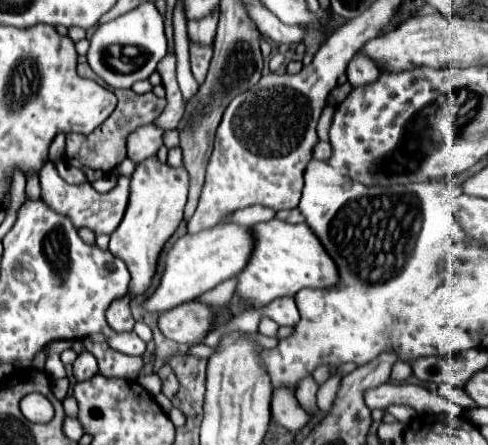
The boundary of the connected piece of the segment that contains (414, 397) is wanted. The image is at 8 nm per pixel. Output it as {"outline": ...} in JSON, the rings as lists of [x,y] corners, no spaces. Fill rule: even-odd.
{"outline":[[[383,383],[375,389],[365,391],[365,403],[369,409],[383,409],[383,411],[393,403],[403,403],[415,409],[419,415],[425,415],[425,413],[431,413],[431,415],[447,413],[453,417],[465,415],[463,407],[447,401],[435,391],[429,391],[413,383]]]}

